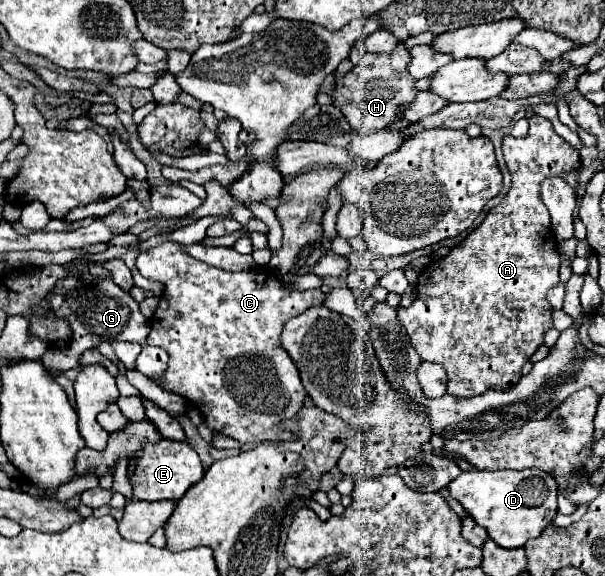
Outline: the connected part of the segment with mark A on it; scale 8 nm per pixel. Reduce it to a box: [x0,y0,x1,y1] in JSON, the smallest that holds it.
[397,115,581,397]

